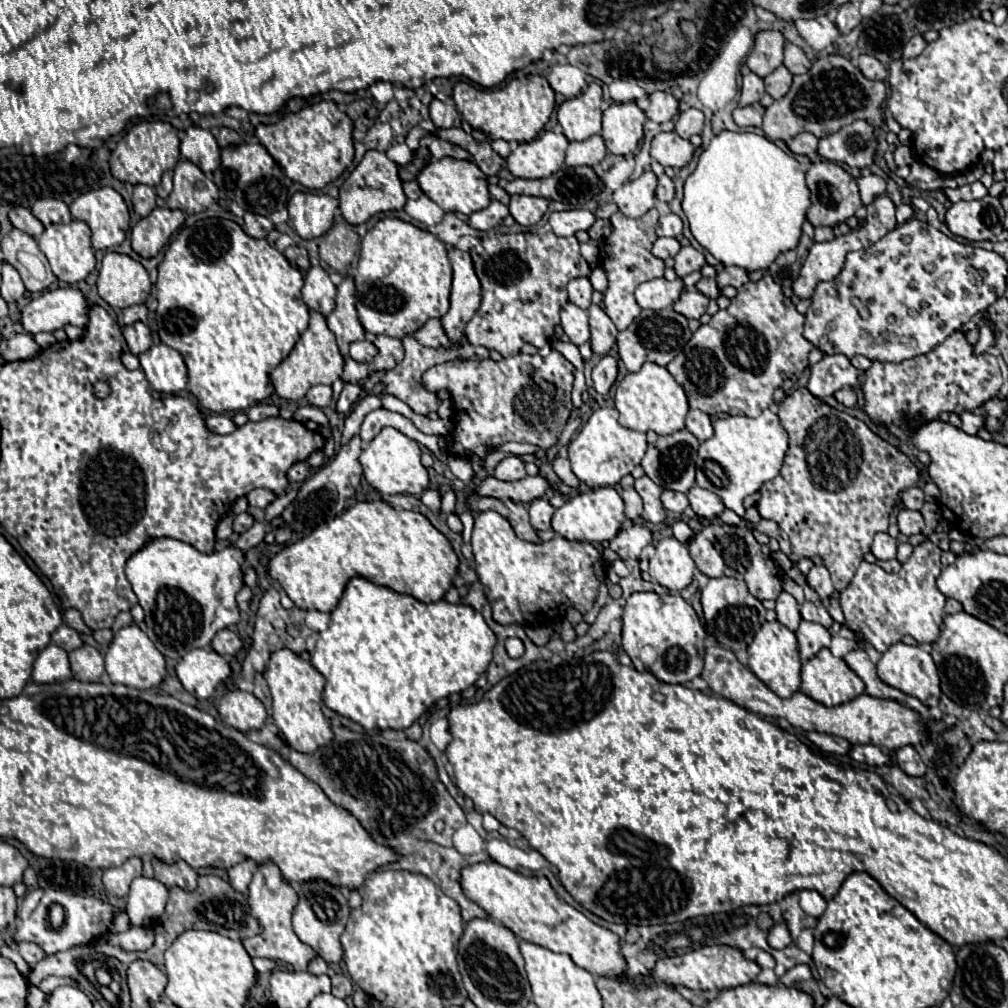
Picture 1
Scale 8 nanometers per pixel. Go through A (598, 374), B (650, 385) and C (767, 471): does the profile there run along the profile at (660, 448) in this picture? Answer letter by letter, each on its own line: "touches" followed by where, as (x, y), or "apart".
A: apart
B: touches (672, 433)
C: touches (695, 463)

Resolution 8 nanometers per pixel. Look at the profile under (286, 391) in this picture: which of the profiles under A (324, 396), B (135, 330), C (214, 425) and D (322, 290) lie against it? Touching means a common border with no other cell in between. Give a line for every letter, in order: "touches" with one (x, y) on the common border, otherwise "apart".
A: touches (314, 385)
B: apart
C: apart
D: touches (319, 312)

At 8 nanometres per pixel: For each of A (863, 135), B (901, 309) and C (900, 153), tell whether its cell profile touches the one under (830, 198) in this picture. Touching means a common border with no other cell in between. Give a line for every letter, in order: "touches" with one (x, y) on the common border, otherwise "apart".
A: touches (828, 160)
B: apart
C: apart

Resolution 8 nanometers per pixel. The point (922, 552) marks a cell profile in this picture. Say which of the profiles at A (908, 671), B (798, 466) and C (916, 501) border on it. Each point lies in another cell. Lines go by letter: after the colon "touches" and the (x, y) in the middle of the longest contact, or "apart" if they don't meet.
A: touches (891, 645)
B: touches (851, 578)
C: apart

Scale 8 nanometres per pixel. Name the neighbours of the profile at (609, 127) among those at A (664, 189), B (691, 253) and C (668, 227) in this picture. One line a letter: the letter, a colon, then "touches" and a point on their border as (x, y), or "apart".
A: apart
B: apart
C: apart

